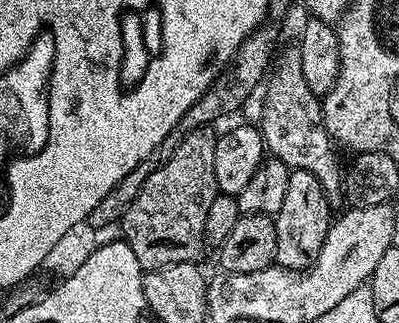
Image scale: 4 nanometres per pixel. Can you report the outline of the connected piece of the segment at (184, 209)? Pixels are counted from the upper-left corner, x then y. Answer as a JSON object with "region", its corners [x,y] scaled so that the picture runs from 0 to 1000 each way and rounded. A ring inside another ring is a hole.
{"region":[[[526,390],[491,393],[471,406],[441,440],[436,467],[416,483],[411,517],[391,514],[371,554],[353,573],[343,610],[318,638],[308,663],[303,706],[306,737],[333,771],[343,808],[358,824],[361,842],[404,833],[426,814],[484,814],[506,805],[514,768],[514,669],[524,659],[524,635],[534,635],[539,607],[551,601],[544,548],[534,536],[534,474],[544,461],[539,446],[541,409],[529,409]]]}

